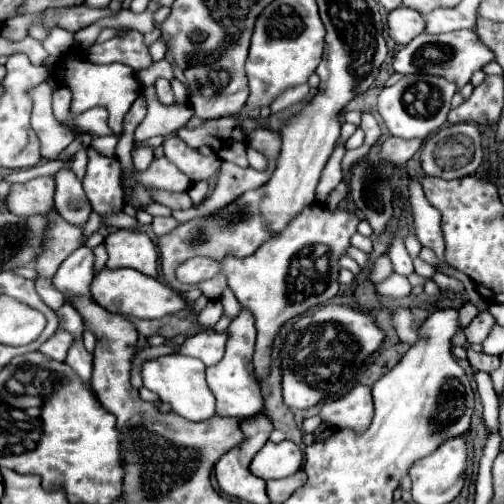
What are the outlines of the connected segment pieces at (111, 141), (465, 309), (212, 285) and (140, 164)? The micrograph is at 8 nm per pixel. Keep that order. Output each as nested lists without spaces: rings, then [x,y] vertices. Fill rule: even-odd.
[[[109,135],[109,136],[94,138],[91,143],[91,147],[93,147],[99,153],[105,156],[115,157],[115,149],[117,143],[118,143],[118,138],[115,135]]]
[[[467,302],[459,309],[459,322],[461,328],[466,327],[473,320],[473,318],[478,314],[473,305],[471,306],[470,302]]]
[[[211,279],[211,281],[201,283],[199,289],[201,289],[201,293],[203,293],[209,301],[215,301],[215,299],[219,299],[219,295],[223,293],[225,287],[219,287],[219,279]]]
[[[135,146],[132,151],[133,164],[136,170],[146,170],[154,159],[154,149],[149,146]]]

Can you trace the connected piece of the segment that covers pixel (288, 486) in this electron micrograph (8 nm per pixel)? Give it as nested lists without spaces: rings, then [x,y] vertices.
[[[297,471],[295,475],[291,477],[285,477],[285,479],[273,479],[267,483],[267,495],[273,503],[283,503],[285,499],[289,499],[299,487],[303,487],[307,481],[307,475],[305,471]]]

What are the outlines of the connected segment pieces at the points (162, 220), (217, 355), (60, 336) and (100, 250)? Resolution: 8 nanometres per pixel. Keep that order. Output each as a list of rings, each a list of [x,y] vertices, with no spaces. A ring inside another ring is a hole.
[[[153,217],[153,223],[151,223],[157,237],[161,237],[163,233],[171,233],[171,229],[175,229],[175,225],[177,225],[177,221],[173,217]]]
[[[213,329],[199,331],[191,337],[187,337],[187,341],[181,345],[179,353],[197,357],[205,365],[215,365],[221,361],[223,353],[225,353],[225,343],[227,343],[227,333],[217,333]]]
[[[57,329],[57,331],[55,331],[55,333],[53,333],[53,335],[39,347],[39,351],[45,353],[47,357],[51,357],[51,359],[65,361],[65,357],[67,357],[67,349],[69,349],[71,341],[73,341],[71,333],[65,333],[63,329]]]
[[[100,244],[94,249],[94,255],[95,255],[95,262],[94,262],[94,268],[93,272],[94,275],[96,275],[106,264],[108,255],[105,249],[104,244]]]

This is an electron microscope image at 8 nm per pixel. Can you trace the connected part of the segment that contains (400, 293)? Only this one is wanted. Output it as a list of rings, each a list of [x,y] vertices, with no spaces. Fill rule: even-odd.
[[[393,273],[391,277],[387,277],[385,281],[376,285],[376,290],[378,293],[385,296],[402,298],[411,293],[411,284],[407,277]]]

